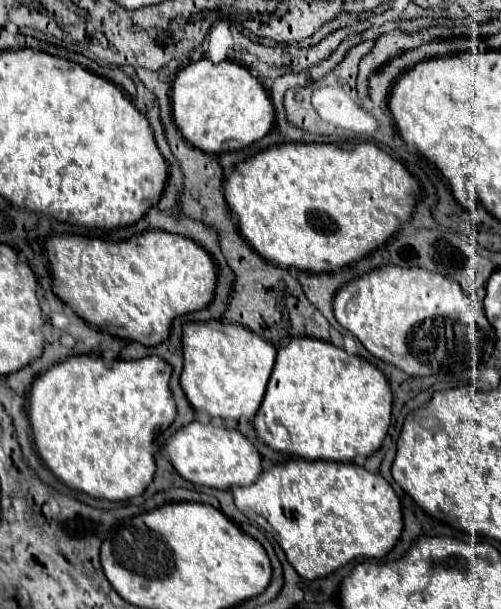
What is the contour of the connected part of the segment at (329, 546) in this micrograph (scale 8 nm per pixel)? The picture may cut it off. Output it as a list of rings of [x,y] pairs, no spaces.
[[[291,459],[287,463],[265,469],[263,475],[247,487],[233,487],[231,493],[235,497],[237,509],[267,533],[271,533],[295,571],[303,579],[311,581],[335,573],[355,557],[385,557],[397,545],[403,531],[401,501],[393,487],[379,473],[371,473],[355,463]]]

